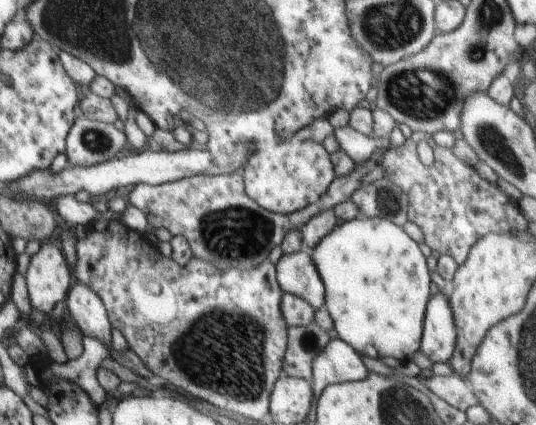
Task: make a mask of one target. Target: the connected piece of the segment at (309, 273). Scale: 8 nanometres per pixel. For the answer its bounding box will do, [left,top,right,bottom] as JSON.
[275,252,325,310]

